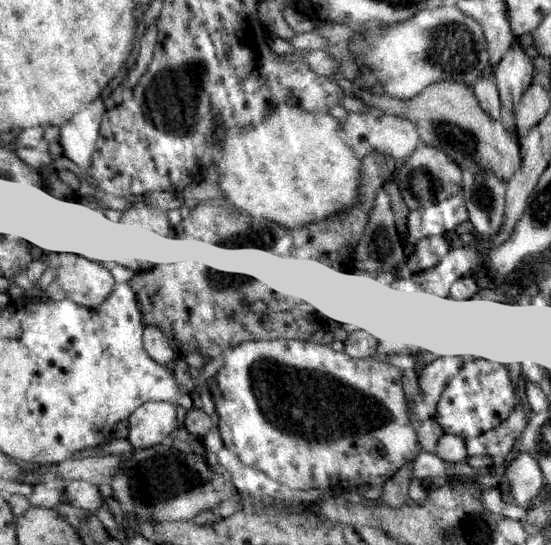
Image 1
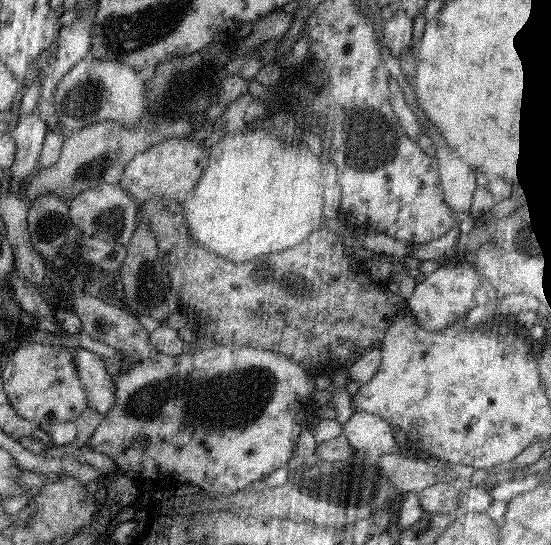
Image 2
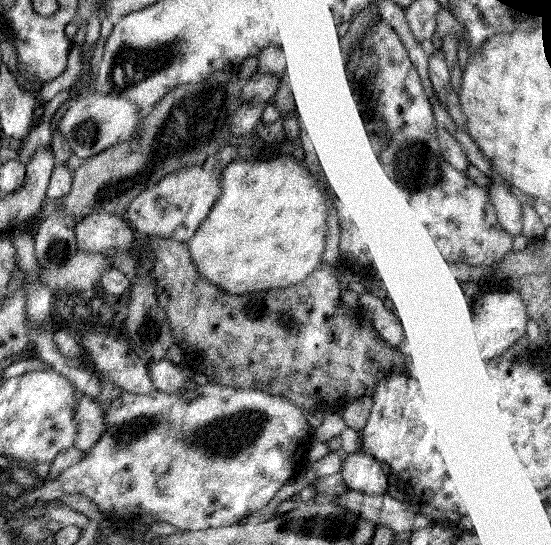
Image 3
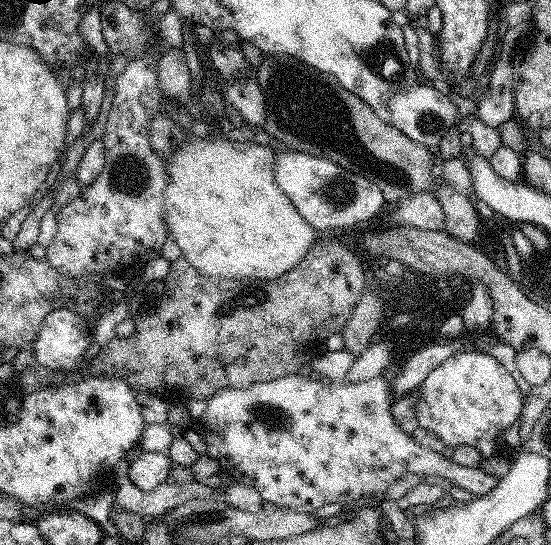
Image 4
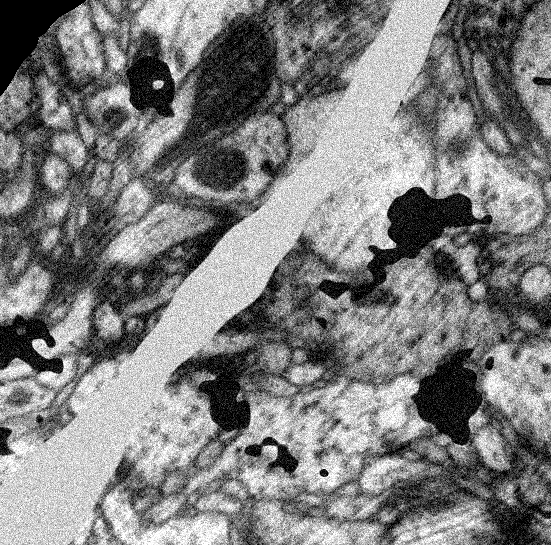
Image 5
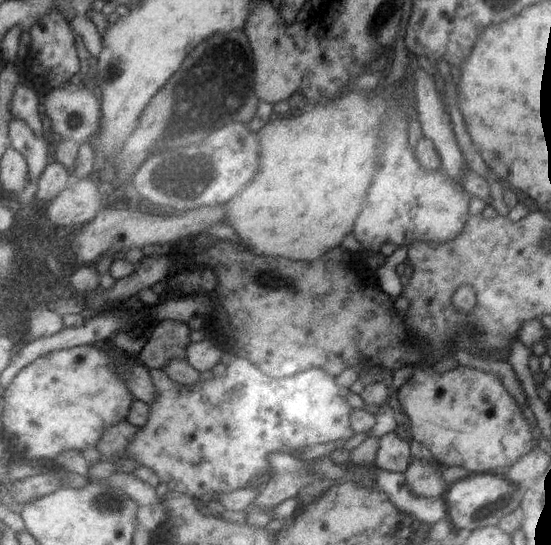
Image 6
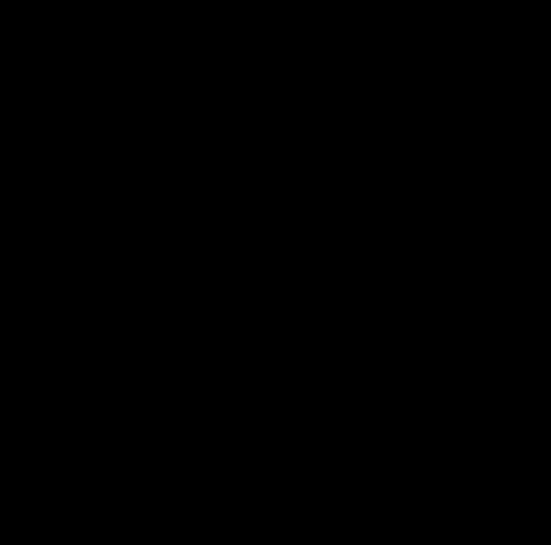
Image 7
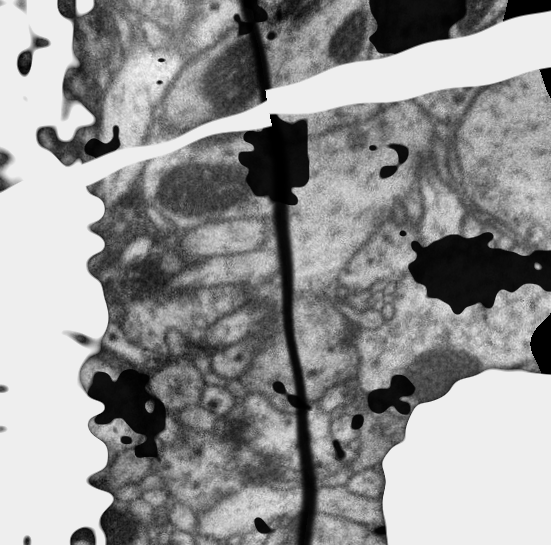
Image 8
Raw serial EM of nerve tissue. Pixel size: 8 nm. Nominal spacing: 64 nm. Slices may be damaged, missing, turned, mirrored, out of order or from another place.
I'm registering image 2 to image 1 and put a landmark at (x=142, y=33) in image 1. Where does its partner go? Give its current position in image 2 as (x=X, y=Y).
(x=397, y=71)

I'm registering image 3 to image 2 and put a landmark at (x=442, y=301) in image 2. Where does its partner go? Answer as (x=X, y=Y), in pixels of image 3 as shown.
(x=488, y=326)

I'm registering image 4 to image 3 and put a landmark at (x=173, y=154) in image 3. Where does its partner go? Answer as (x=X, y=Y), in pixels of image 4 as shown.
(x=334, y=142)

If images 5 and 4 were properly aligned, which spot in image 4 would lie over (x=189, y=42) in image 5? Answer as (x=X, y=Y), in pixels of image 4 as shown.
(x=346, y=64)

